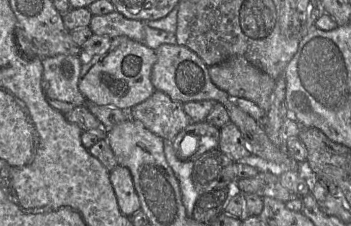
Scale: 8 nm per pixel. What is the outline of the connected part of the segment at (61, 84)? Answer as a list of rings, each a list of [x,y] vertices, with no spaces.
[[[57,55],[42,59],[43,89],[51,107],[61,113],[85,106],[87,99],[78,84],[82,59],[71,55]]]

